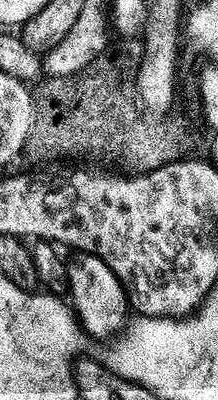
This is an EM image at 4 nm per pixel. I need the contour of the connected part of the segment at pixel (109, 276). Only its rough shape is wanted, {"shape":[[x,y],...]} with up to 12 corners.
{"shape":[[100,255],[68,264],[67,291],[84,334],[120,336],[126,284]]}

